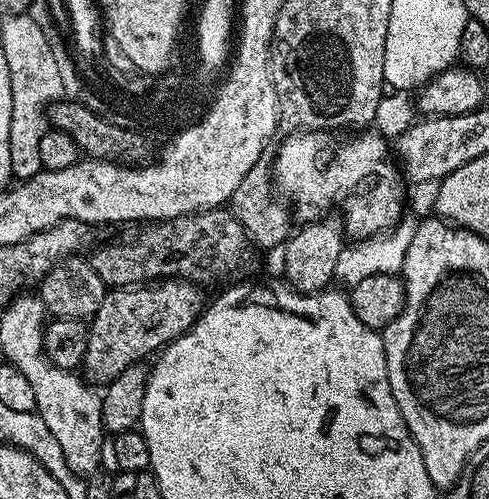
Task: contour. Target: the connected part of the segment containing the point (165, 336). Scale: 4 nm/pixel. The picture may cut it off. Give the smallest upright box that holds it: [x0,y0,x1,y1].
[82,278,206,386]

